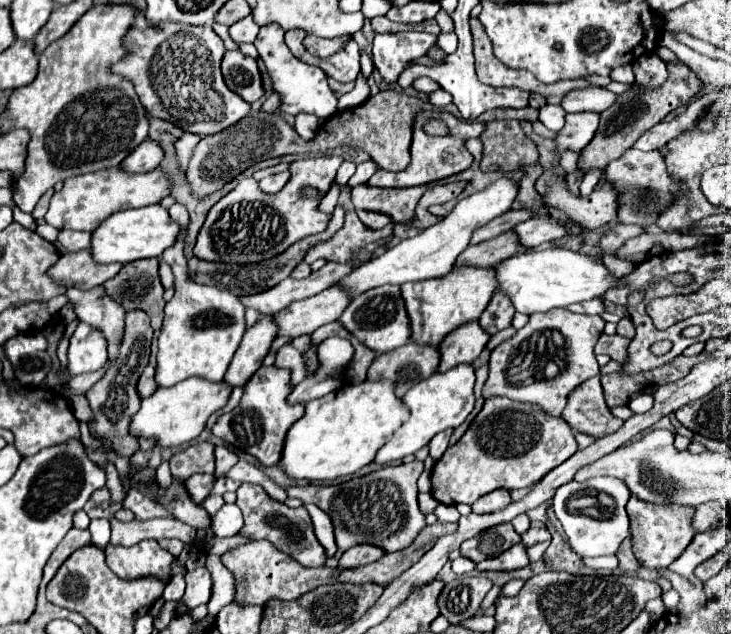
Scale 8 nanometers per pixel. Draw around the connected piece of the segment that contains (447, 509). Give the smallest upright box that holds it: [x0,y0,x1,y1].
[435,504,461,522]

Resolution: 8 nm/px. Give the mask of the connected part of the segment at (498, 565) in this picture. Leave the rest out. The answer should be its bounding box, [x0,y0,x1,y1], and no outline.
[477,542,529,572]

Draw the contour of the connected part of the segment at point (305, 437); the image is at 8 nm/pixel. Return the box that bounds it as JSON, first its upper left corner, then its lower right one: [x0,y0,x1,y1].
[279,380,407,482]

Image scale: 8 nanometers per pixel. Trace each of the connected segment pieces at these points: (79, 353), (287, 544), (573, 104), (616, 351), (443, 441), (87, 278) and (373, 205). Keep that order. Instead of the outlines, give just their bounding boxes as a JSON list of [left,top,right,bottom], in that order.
[[67,322,107,376],[237,484,325,568],[561,88,619,114],[594,334,629,362],[429,428,453,462],[49,250,121,290],[351,182,437,224]]

